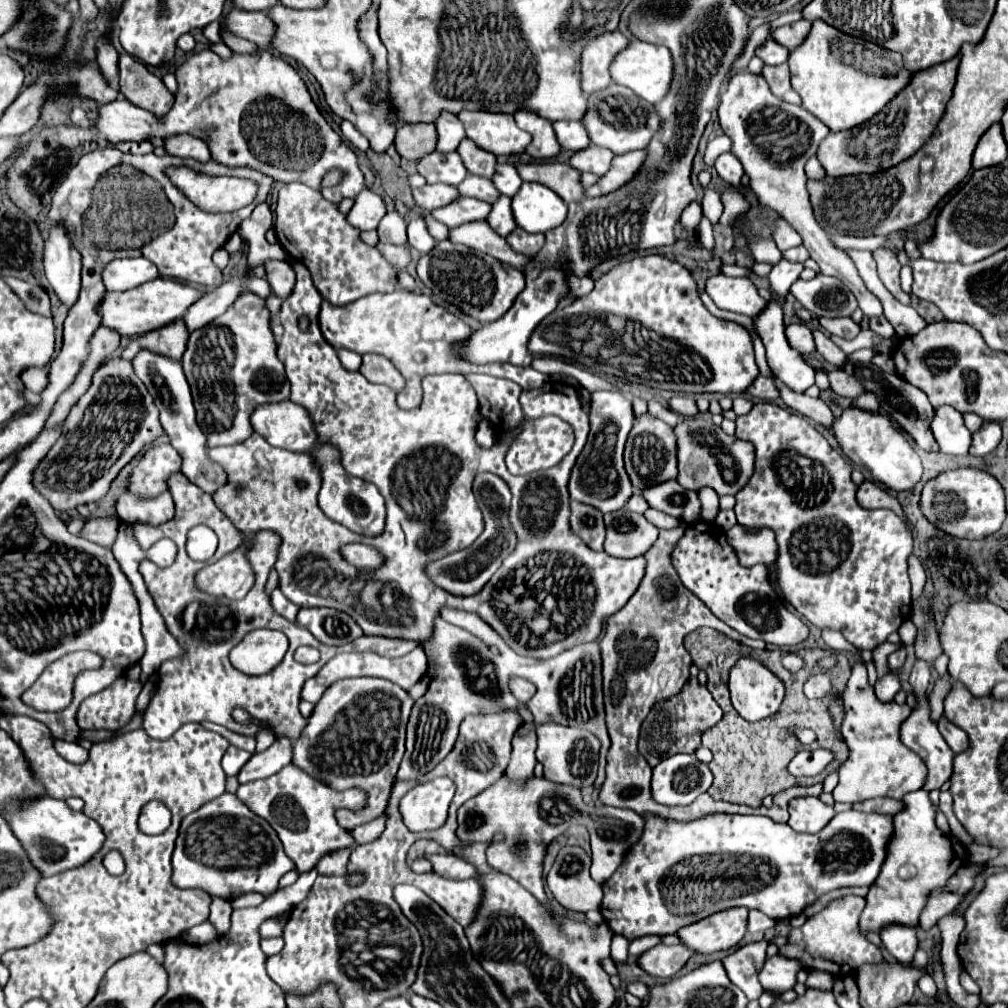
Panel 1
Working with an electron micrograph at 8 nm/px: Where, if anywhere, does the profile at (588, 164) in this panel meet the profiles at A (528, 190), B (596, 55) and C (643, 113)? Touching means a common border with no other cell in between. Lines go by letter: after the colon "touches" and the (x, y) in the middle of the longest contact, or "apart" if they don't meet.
A: apart
B: apart
C: touches (604, 146)

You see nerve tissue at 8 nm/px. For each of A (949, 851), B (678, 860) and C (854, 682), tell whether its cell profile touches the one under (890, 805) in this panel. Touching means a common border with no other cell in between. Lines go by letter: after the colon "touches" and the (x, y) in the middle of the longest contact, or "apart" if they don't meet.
A: touches (901, 808)
B: touches (871, 812)
C: touches (877, 797)

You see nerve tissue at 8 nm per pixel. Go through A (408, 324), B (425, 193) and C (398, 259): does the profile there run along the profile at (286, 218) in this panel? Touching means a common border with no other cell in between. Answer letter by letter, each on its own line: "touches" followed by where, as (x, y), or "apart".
A: touches (356, 298)
B: apart
C: touches (386, 258)

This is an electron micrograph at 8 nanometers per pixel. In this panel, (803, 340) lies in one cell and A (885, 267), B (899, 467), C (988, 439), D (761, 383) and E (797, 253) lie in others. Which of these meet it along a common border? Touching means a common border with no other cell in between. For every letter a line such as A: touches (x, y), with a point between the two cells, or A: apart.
A: apart
B: apart
C: apart
D: apart
E: apart

